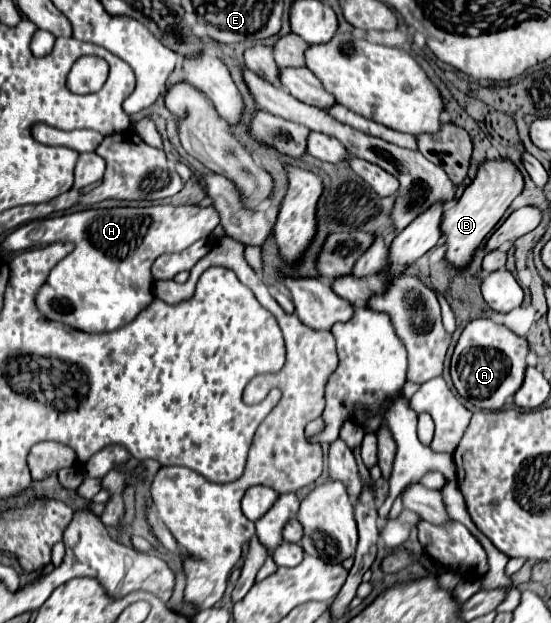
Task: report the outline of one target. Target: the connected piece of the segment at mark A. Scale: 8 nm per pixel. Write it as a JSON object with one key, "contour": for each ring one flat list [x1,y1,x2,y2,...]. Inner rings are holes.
{"contour":[[475,319,463,329,455,345,455,353,451,359,453,385,459,391,459,395,475,407,501,409,507,397,515,395,519,391,519,385,523,385,527,353,527,341,509,331,505,325,499,325,491,319]]}

